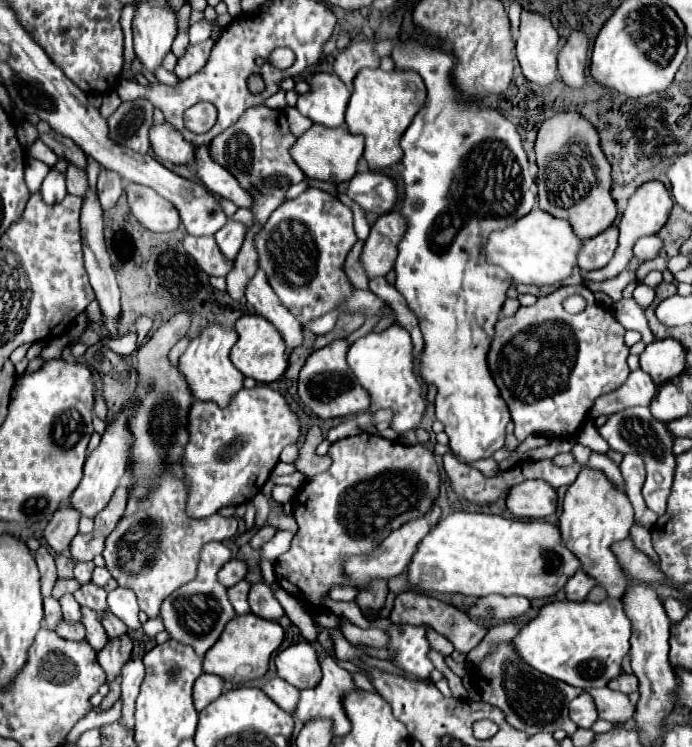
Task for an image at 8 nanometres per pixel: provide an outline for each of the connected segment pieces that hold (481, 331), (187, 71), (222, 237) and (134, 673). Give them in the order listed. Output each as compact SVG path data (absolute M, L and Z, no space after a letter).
M400 43L400 45L394 45L394 51L392 51L392 59L396 63L396 69L412 69L416 73L420 73L420 77L424 79L426 83L426 89L428 89L428 101L426 105L420 109L420 113L414 117L412 125L406 129L402 141L400 141L400 147L404 151L402 155L402 183L404 183L404 199L402 199L402 207L400 207L400 215L406 219L406 231L398 243L398 257L396 257L396 263L394 263L394 271L396 271L396 289L404 295L404 299L408 299L408 305L412 307L412 311L416 311L418 315L418 321L420 321L420 329L422 329L422 335L424 335L424 355L422 355L422 379L430 385L434 383L438 387L438 393L436 393L436 417L444 423L444 431L450 439L450 449L454 451L454 455L458 455L464 463L474 463L478 459L490 459L498 449L504 447L504 439L506 439L506 425L510 421L510 411L508 411L508 405L504 403L504 399L500 397L500 391L488 371L488 365L486 365L486 353L488 353L488 347L490 347L490 335L488 331L494 331L494 323L498 319L498 313L500 313L500 307L506 299L506 291L512 283L512 279L508 279L508 275L504 271L500 271L500 267L492 267L486 263L484 259L484 243L486 243L486 235L490 235L492 231L496 229L502 229L506 227L512 219L520 219L524 217L526 213L530 213L530 209L534 207L536 203L536 195L532 193L532 175L530 175L530 169L528 169L528 159L526 159L526 153L522 149L522 143L520 143L520 135L514 127L514 123L510 123L508 119L504 119L498 111L494 109L486 109L486 107L480 107L478 103L462 103L460 101L460 93L452 87L452 81L450 81L450 71L454 67L454 61L452 55L448 51L442 51L442 49L428 49L428 47L422 47L418 43Z
M208 39L204 41L202 45L188 45L188 51L184 57L178 59L178 65L174 69L174 73L180 77L180 79L188 79L192 77L194 73L198 73L210 59L210 51L212 51L212 45L214 41Z
M228 221L228 223L214 235L214 239L216 239L216 243L218 243L224 259L228 259L228 261L236 259L236 255L238 255L238 251L240 251L240 243L244 241L244 231L246 231L246 227L244 227L242 223Z
M132 659L122 667L122 717L120 723L132 731L134 729L134 703L138 697L140 683L144 679L142 659Z

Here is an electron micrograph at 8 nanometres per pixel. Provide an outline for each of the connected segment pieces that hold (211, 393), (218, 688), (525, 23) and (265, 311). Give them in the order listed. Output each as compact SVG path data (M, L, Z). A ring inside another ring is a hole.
M208 325L190 341L190 345L182 353L178 365L180 365L180 371L186 375L186 381L188 381L190 389L192 389L194 399L214 401L220 407L226 407L228 399L238 389L242 389L244 375L230 361L230 349L232 349L232 345L236 341L238 341L236 329L226 329L222 325Z
M202 673L200 679L196 679L196 683L194 683L194 707L196 707L196 711L202 711L212 701L216 701L222 693L222 685L224 685L222 677Z
M522 11L516 57L528 81L548 87L558 79L558 41L560 37L548 17Z
M256 269L254 277L248 281L244 297L258 315L266 317L282 333L282 337L286 339L286 353L290 355L290 351L302 343L302 327L300 321L280 303L262 269Z

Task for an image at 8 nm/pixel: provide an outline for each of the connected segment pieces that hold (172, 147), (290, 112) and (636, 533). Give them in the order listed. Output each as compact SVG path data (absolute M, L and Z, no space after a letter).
M166 121L150 127L150 145L156 157L170 163L190 163L192 161L192 145L184 141L180 131L176 131Z
M286 107L286 109L284 109L284 113L286 113L286 117L288 117L290 133L292 133L294 137L302 135L302 133L304 133L304 129L306 129L306 117L302 117L302 115L296 111L296 107Z
M634 521L634 525L630 527L630 539L632 539L632 543L634 543L640 551L648 553L648 557L652 557L652 559L658 561L658 555L656 555L656 551L652 549L652 543L650 543L650 529L648 529L648 527L644 527L642 523Z

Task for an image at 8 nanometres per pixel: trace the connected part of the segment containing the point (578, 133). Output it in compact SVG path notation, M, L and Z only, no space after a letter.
M558 113L552 119L544 121L538 131L536 141L536 163L538 163L538 203L544 211L550 215L556 215L558 219L566 219L574 233L584 241L588 237L594 237L602 231L606 231L614 219L616 219L616 203L610 195L612 179L610 179L610 165L604 159L604 153L598 145L596 129L578 113Z

